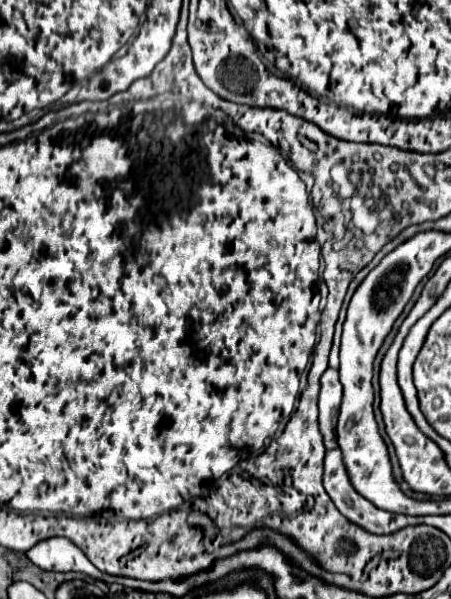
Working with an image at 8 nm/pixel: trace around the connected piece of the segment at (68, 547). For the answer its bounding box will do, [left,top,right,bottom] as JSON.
[26,537,114,583]

